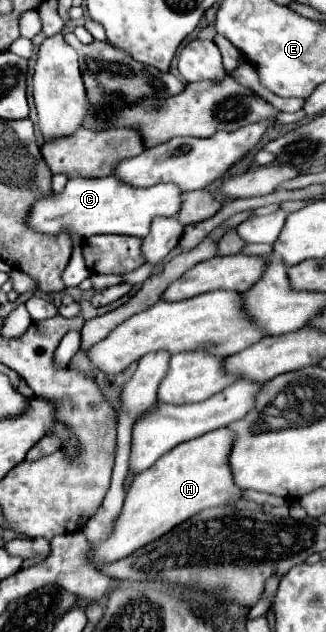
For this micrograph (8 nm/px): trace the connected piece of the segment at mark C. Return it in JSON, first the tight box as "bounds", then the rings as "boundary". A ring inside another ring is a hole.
{"bounds":[30,177,184,239],"boundary":[[[118,177],[104,179],[70,179],[62,195],[54,193],[46,199],[34,203],[30,211],[30,225],[38,233],[58,235],[60,231],[78,233],[80,237],[102,235],[102,233],[118,233],[118,235],[134,235],[144,239],[150,231],[150,223],[154,217],[176,217],[182,205],[184,191],[172,183],[160,183],[148,189],[132,189],[118,181]]]}

